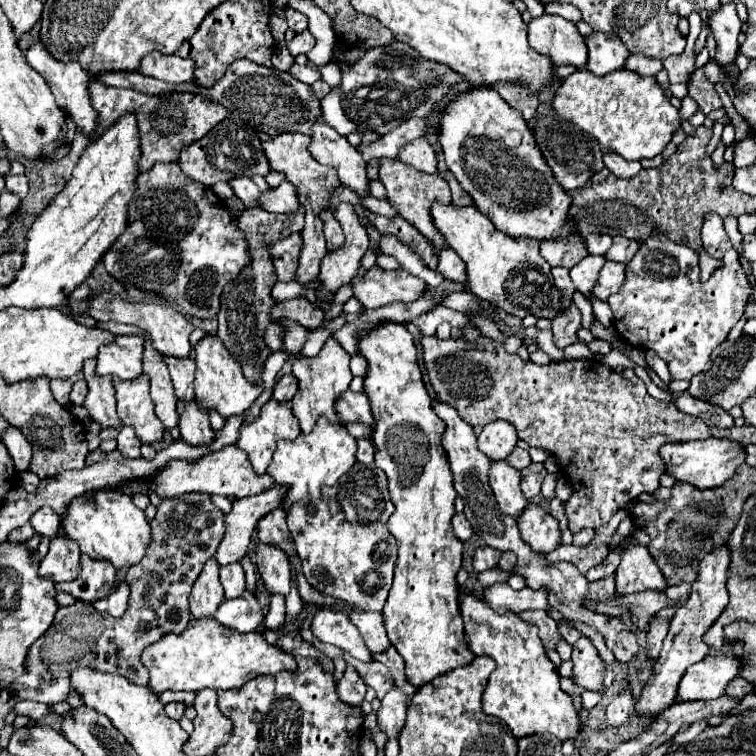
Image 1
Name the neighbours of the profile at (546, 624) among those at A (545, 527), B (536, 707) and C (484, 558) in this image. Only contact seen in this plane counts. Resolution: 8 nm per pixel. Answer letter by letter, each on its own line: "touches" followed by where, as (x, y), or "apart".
A: apart
B: touches (536, 627)
C: apart

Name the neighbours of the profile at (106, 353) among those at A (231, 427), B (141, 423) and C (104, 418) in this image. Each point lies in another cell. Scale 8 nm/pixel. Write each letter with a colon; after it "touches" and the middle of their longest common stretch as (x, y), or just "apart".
A: apart
B: touches (127, 379)
C: touches (98, 372)

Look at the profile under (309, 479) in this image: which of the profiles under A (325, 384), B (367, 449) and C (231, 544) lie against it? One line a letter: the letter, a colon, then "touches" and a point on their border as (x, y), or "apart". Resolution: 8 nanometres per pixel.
A: touches (317, 421)
B: touches (356, 450)
C: touches (285, 492)

